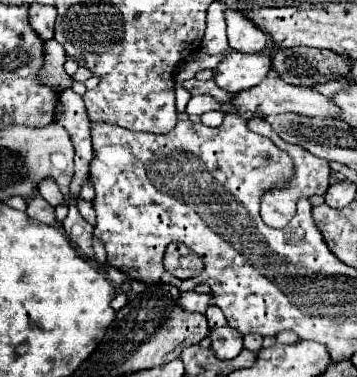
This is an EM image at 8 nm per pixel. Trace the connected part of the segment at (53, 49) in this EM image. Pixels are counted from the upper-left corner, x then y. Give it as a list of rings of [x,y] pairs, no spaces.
[[[56,39],[46,41],[44,43],[44,69],[40,71],[40,81],[44,81],[44,85],[52,85],[58,93],[72,87],[72,77],[64,71],[64,61],[66,61],[64,47]]]

